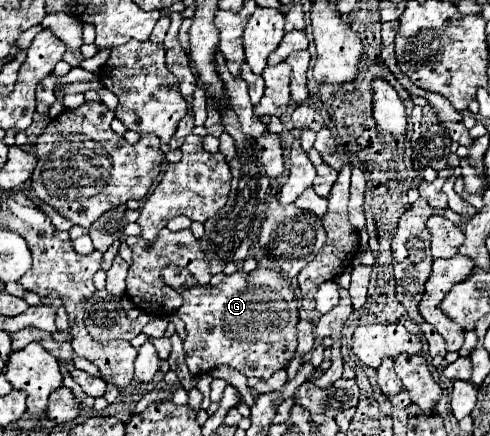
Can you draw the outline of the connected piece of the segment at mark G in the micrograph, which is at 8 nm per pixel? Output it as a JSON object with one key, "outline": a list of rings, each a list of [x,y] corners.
{"outline":[[[168,266],[164,268],[164,282],[170,284],[176,292],[182,294],[184,302],[176,310],[182,322],[186,324],[186,338],[184,338],[184,350],[186,350],[186,364],[190,368],[192,376],[208,374],[216,366],[230,366],[244,376],[256,376],[262,380],[268,380],[276,370],[284,368],[284,364],[290,360],[290,356],[296,350],[296,324],[298,324],[298,302],[296,294],[290,286],[290,282],[274,272],[258,268],[250,274],[244,274],[238,270],[232,276],[224,278],[224,286],[198,286],[194,276],[186,268]]]}

